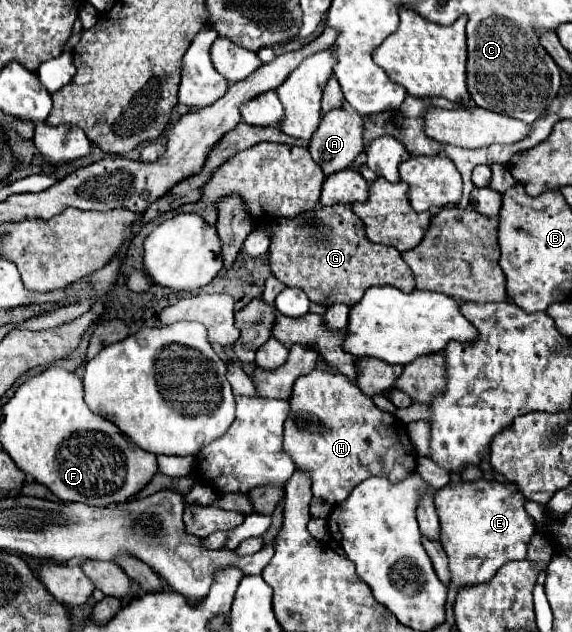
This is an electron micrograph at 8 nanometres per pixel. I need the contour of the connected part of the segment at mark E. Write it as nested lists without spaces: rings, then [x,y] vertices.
[[[479,478],[475,482],[459,480],[435,492],[435,508],[441,524],[441,544],[449,558],[449,598],[451,610],[457,592],[465,586],[489,582],[497,570],[509,560],[525,560],[527,546],[535,534],[535,522],[525,510],[525,496],[515,484]]]

